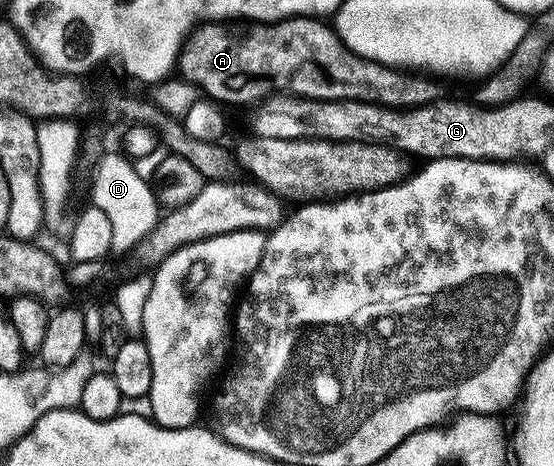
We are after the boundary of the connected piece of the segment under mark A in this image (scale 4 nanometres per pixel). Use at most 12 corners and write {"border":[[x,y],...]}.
{"border":[[318,18],[205,21],[183,80],[220,104],[270,92],[423,106],[438,81],[361,57]]}

